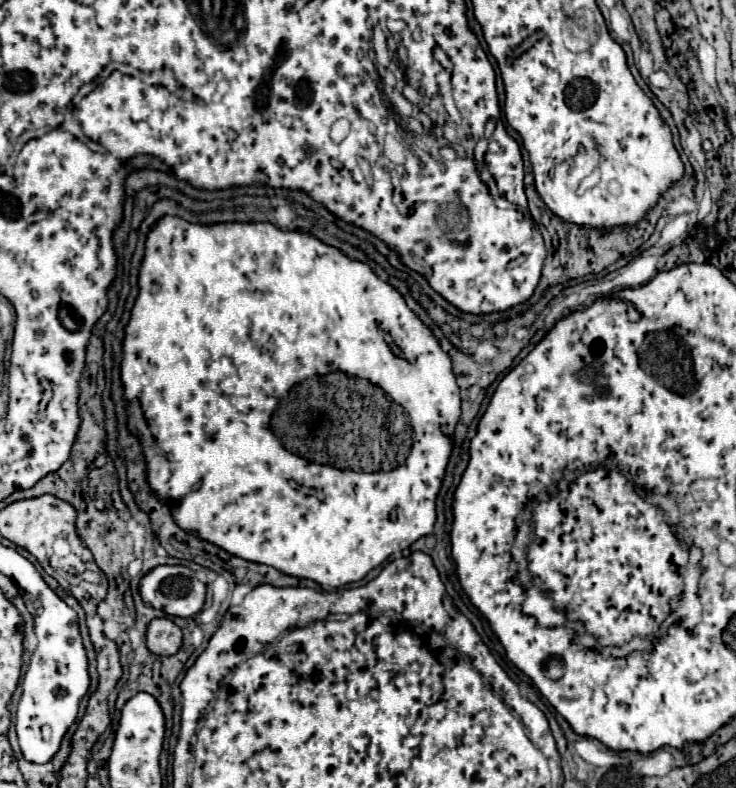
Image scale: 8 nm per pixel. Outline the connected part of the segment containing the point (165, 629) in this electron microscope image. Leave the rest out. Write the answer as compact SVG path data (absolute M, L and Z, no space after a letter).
M158 618L148 624L146 646L156 656L172 656L182 644L182 630L168 618Z

